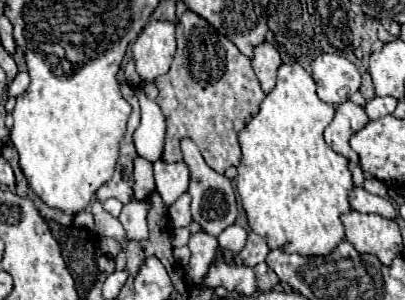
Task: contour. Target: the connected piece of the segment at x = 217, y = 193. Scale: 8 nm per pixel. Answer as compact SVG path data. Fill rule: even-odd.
M191 139L181 141L181 151L183 151L183 159L185 159L189 173L191 173L191 183L189 183L189 195L193 199L191 201L191 217L205 233L217 237L225 227L233 225L233 221L237 217L237 213L235 213L235 193L233 193L231 181L225 175L219 175L211 167L207 167L197 145Z

